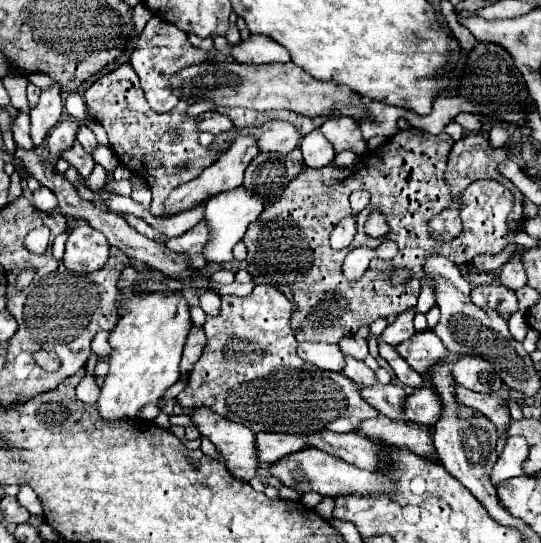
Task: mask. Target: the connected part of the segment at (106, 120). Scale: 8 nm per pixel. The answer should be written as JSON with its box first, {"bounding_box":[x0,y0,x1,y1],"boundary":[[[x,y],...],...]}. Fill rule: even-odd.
{"bounding_box":[83,63,221,217],"boundary":[[[121,63],[115,71],[101,75],[89,89],[85,89],[83,99],[89,117],[105,127],[109,135],[109,145],[119,157],[121,165],[127,167],[133,175],[147,181],[153,193],[149,211],[155,217],[167,215],[165,201],[173,189],[187,181],[193,181],[201,175],[205,167],[213,165],[221,157],[221,151],[197,143],[199,117],[187,115],[187,103],[179,103],[173,111],[169,111],[169,123],[163,121],[163,115],[151,111],[131,63]]]}

